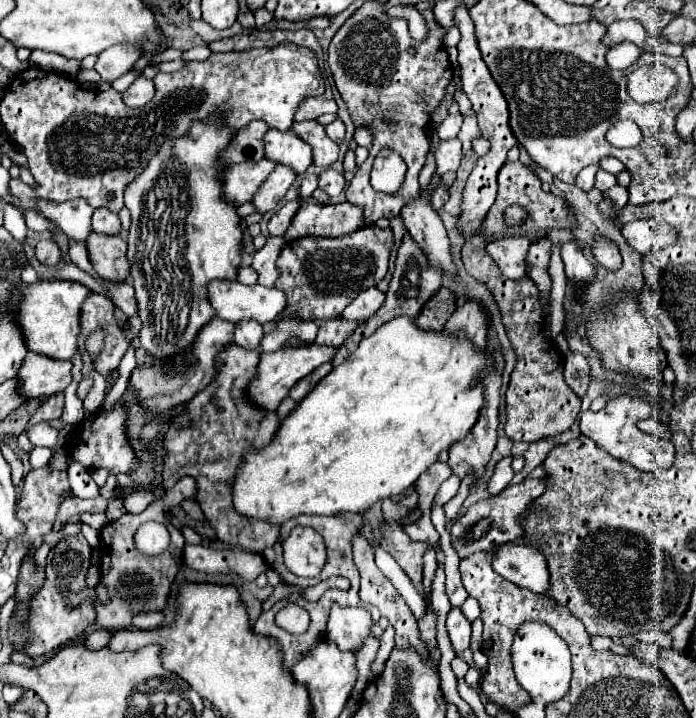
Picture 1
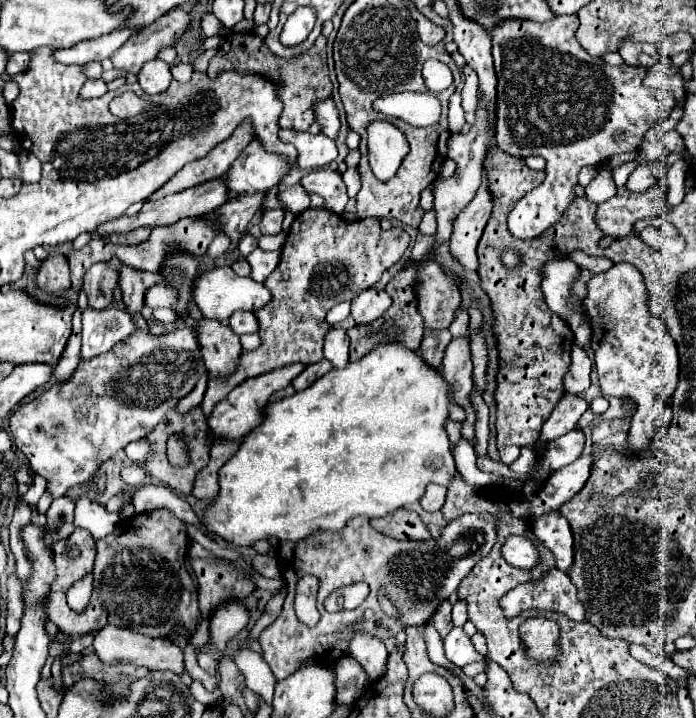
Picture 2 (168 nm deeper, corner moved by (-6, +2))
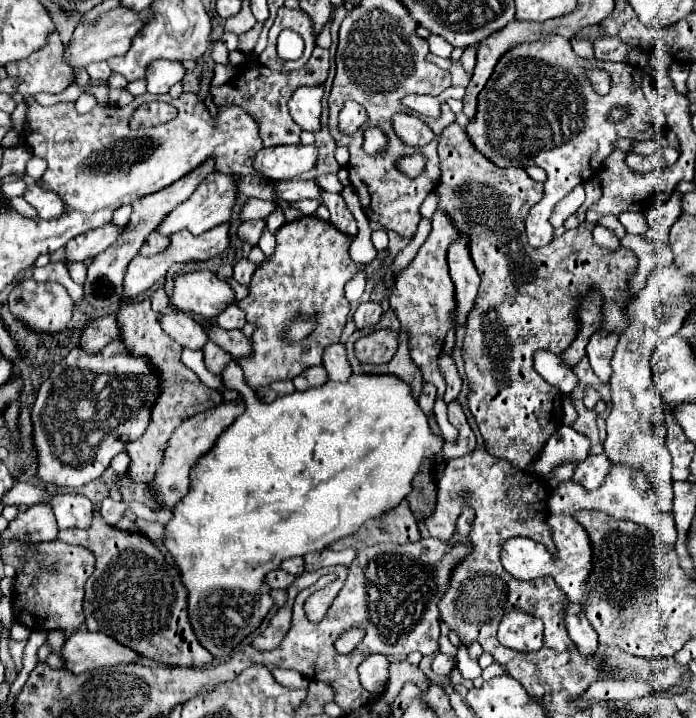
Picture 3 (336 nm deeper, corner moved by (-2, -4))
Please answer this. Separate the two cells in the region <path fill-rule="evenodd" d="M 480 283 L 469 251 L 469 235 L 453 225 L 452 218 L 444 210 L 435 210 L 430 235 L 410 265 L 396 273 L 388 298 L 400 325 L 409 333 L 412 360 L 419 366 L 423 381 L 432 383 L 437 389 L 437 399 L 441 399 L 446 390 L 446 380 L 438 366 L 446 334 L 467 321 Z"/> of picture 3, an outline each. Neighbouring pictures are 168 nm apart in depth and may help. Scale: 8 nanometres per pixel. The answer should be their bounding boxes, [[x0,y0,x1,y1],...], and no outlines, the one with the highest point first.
[[388,210,460,399],[447,232,481,326]]

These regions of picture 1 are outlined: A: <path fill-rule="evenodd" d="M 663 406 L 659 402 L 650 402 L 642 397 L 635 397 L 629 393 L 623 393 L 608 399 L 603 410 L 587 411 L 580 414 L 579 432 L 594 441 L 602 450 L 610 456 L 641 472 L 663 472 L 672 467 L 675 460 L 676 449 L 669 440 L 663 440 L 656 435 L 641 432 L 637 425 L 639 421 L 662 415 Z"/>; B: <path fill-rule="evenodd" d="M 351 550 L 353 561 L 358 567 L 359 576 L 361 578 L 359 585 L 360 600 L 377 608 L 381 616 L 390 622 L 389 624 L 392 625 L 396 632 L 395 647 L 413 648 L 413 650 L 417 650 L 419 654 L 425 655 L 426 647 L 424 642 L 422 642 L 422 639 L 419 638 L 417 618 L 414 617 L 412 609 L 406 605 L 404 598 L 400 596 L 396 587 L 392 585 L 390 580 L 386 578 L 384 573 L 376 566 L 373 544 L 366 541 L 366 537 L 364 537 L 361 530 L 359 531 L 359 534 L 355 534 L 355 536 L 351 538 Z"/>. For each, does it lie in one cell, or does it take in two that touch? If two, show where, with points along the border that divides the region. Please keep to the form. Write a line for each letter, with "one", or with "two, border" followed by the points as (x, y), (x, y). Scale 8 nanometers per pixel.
A: one
B: one

